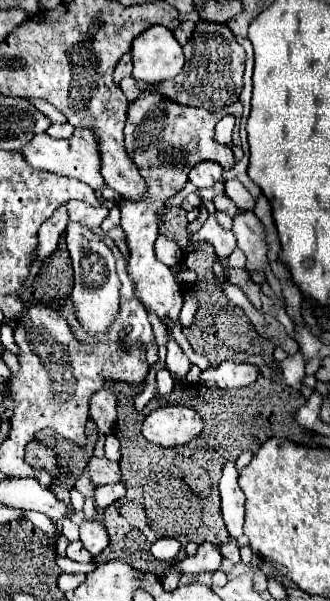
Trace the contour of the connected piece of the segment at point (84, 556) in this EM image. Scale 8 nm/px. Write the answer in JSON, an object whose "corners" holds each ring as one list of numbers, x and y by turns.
{"corners":[[76,540,76,542,70,542,70,546,68,546,68,550,66,550,66,556,70,558,70,560,76,560,76,562,92,562,92,556,82,548,82,542,80,540]]}

